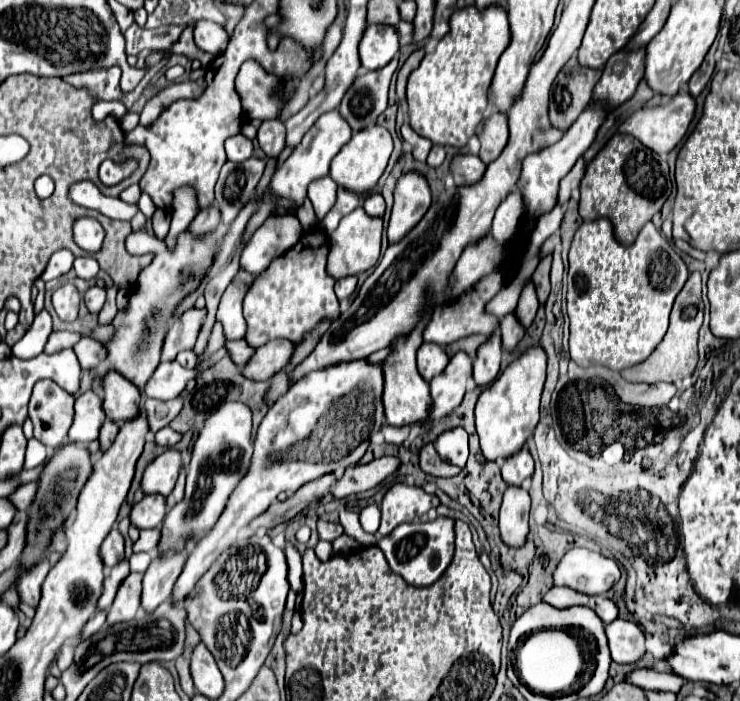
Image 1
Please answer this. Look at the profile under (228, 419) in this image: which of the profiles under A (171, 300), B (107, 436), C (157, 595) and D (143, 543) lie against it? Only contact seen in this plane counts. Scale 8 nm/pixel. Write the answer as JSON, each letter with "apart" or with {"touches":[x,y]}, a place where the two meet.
{"A":"apart","B":"apart","C":{"touches":[169,554]},"D":{"touches":[158,541]}}

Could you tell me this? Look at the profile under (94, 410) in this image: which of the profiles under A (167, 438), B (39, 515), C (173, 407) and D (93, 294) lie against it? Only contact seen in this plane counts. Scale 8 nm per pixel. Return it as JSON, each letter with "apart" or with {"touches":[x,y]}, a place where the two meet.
{"A":"apart","B":{"touches":[77,444]},"C":"apart","D":"apart"}

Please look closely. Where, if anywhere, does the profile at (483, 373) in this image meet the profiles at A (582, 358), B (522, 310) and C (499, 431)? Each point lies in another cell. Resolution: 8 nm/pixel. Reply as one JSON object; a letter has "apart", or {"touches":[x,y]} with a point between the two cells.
{"A":"apart","B":"apart","C":{"touches":[493,380]}}

